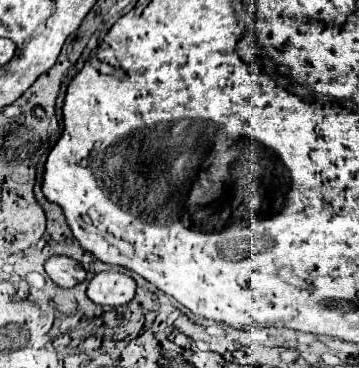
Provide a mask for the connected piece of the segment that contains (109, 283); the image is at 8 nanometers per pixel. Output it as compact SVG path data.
M98 272L88 284L88 296L96 304L124 306L134 298L136 280L124 272Z

